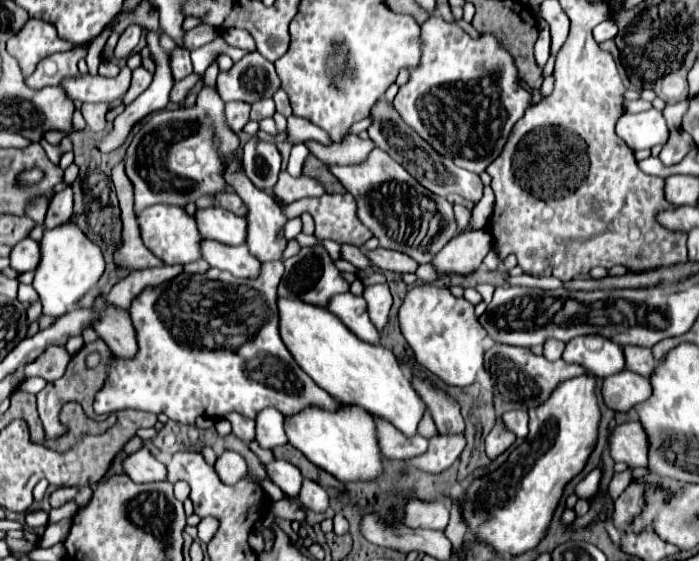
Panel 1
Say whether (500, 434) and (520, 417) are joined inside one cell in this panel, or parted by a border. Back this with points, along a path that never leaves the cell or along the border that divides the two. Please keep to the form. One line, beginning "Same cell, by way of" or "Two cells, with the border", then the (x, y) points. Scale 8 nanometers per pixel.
Two cells, with the border (499, 416), (504, 420), (505, 426), (508, 427), (510, 431), (513, 431), (513, 434), (516, 434), (517, 438)

